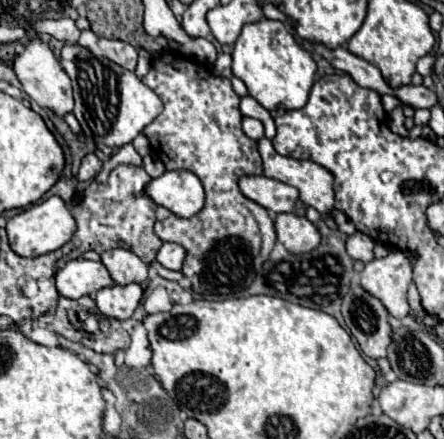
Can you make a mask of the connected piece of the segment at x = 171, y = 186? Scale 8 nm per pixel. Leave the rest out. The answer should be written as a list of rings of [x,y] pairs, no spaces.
[[[164,171],[146,185],[144,195],[178,217],[192,217],[204,207],[204,187],[192,171]]]

